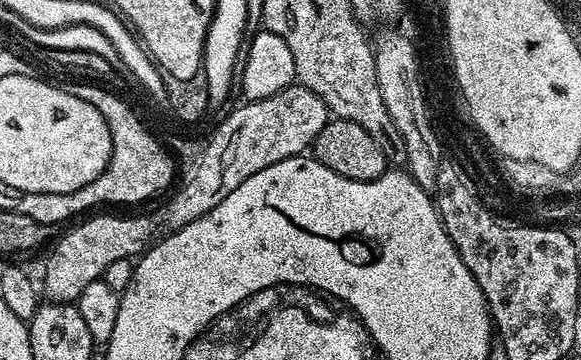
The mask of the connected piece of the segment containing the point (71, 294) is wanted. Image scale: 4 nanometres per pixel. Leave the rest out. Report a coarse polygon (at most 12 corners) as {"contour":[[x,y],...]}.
{"contour":[[98,214],[61,232],[47,300],[74,303],[155,242],[150,219]]}

